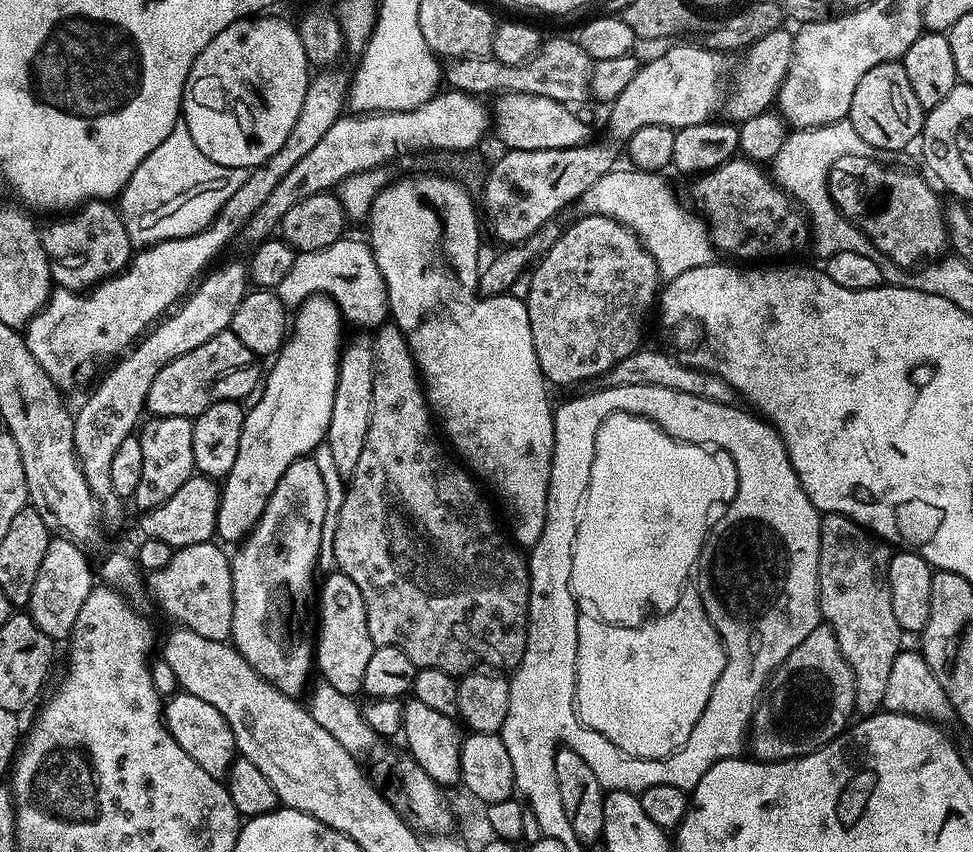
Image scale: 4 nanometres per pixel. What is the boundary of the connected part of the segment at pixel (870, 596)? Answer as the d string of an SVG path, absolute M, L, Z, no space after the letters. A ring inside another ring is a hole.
M821 516L815 517L812 526L812 562L814 565L813 577L812 577L812 590L813 596L816 599L813 618L813 625L822 634L823 643L826 648L833 650L841 654L848 666L851 669L854 678L855 694L856 694L856 705L855 711L862 716L875 715L879 711L880 704L884 700L887 676L891 669L891 661L894 659L894 655L897 653L897 647L894 647L892 640L894 641L894 633L890 622L888 621L888 615L886 614L886 590L885 590L885 578L887 576L887 567L890 563L890 556L887 556L887 547L880 543L873 535L869 533L861 532L857 529L851 528L848 524L843 524L838 518L833 516Z

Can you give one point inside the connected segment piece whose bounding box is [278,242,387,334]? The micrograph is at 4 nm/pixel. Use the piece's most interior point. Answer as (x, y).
(348, 271)

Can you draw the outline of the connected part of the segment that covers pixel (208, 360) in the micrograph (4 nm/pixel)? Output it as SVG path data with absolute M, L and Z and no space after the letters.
M225 334L220 338L212 339L208 347L200 348L200 352L196 352L195 356L188 356L188 360L184 360L184 363L179 364L179 367L162 379L158 393L158 408L160 404L159 411L165 416L171 416L174 420L191 422L206 410L210 410L210 406L219 404L236 406L239 405L239 400L246 399L248 395L249 399L253 395L257 379L258 368L253 357L238 350L238 346L234 346L234 342Z

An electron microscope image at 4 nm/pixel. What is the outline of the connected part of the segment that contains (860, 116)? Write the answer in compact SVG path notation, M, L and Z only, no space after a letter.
M879 66L864 73L850 90L846 102L844 118L847 129L857 144L873 145L875 149L903 149L916 136L916 127L922 124L920 116L914 110L914 98L906 86L903 67Z

